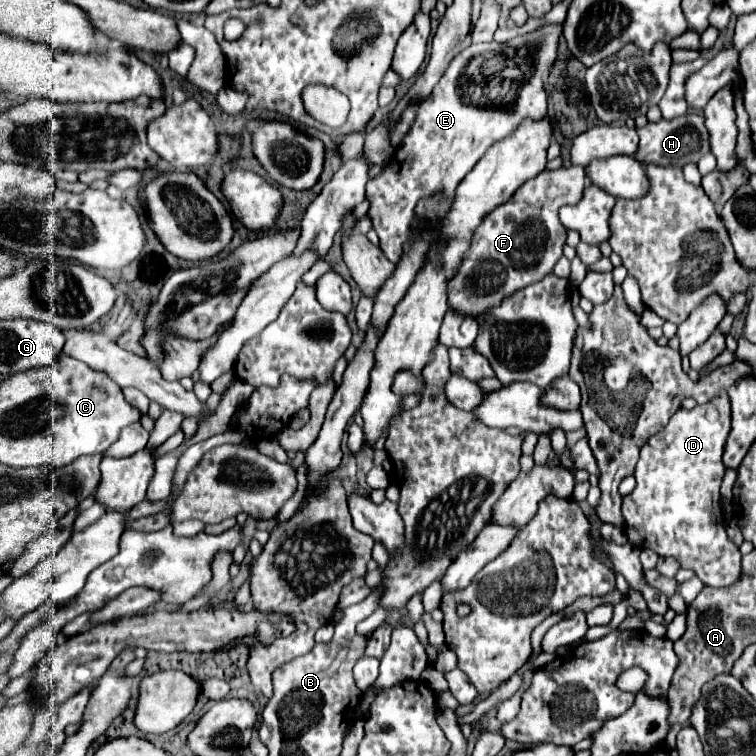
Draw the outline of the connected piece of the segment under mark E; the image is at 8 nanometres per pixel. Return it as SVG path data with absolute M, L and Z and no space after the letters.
M544 24L536 32L512 38L502 46L502 50L494 54L486 54L486 50L482 50L484 58L480 62L478 58L474 58L474 44L452 58L442 80L432 88L432 94L420 104L418 116L414 120L414 126L406 134L404 144L396 150L386 170L378 178L366 184L366 198L370 200L368 216L372 218L372 228L380 238L380 248L390 262L394 264L398 262L402 254L402 244L412 236L410 226L416 224L414 206L422 196L444 192L446 198L452 198L456 186L494 142L510 136L510 132L518 128L518 122L526 118L538 120L546 116L548 96L546 96L544 80L556 62L562 32L564 32L564 24Z

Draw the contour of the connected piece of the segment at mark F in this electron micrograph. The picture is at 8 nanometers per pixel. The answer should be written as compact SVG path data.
M570 166L570 168L558 168L558 170L546 168L542 170L542 174L538 174L530 182L524 182L508 202L504 202L502 206L486 214L486 218L482 218L480 226L474 230L470 238L470 248L464 254L462 264L458 266L456 274L448 280L448 308L462 316L480 318L490 308L498 306L504 298L548 276L554 264L560 260L562 246L566 242L566 228L560 226L558 210L564 204L578 202L578 198L582 198L584 188L586 188L586 174L582 166Z

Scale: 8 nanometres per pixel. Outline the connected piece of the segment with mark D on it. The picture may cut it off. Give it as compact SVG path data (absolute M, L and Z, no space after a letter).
M722 390L722 392L720 392L716 398L712 398L710 402L694 406L692 410L680 408L678 414L674 414L674 416L670 418L668 426L666 426L664 430L660 430L658 434L654 434L654 436L642 446L642 450L640 450L640 460L638 460L636 472L634 472L636 488L634 488L628 496L624 496L624 500L622 500L622 516L624 516L624 524L626 524L625 533L628 541L633 546L652 548L660 557L672 556L672 558L680 562L682 568L694 570L696 576L706 586L730 586L730 582L738 580L738 574L740 574L740 558L742 558L742 554L738 552L738 546L730 542L730 538L728 538L728 534L726 534L726 528L724 528L724 522L722 522L722 508L720 508L720 482L722 482L722 476L724 476L724 470L726 470L724 464L722 464L722 450L724 450L728 432L730 432L730 402L728 402L726 390Z

